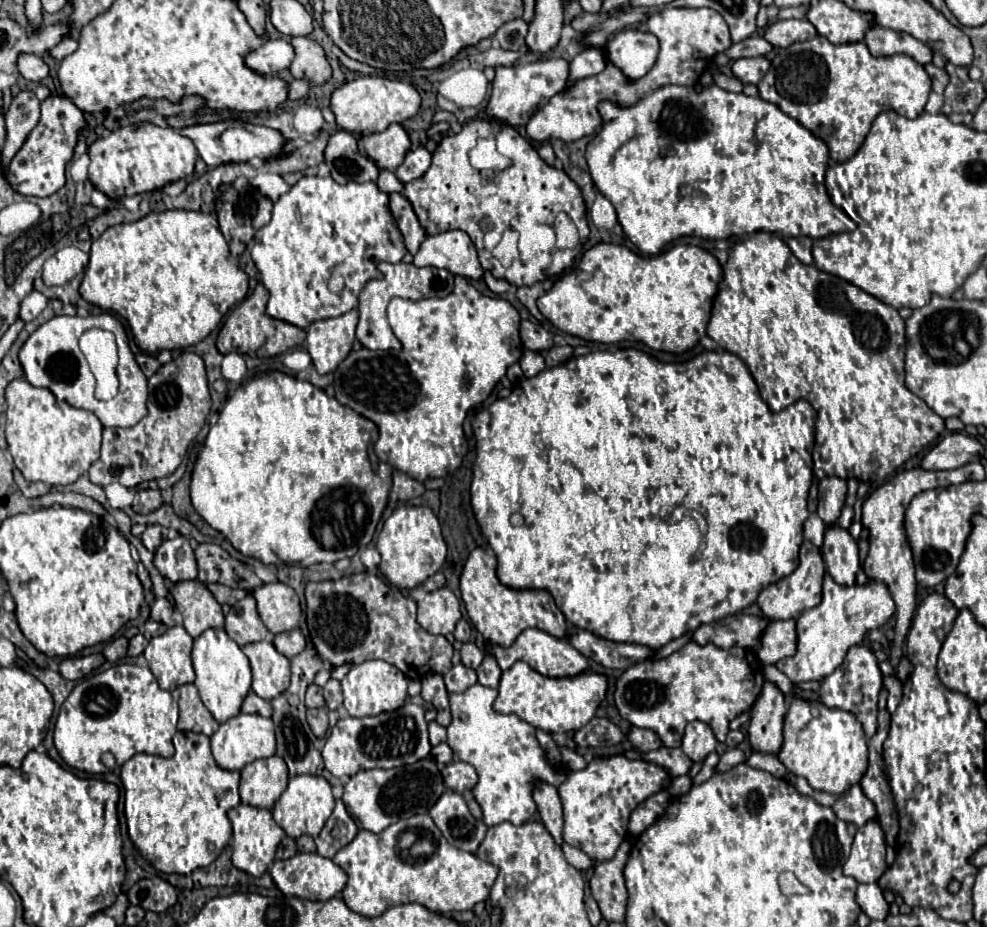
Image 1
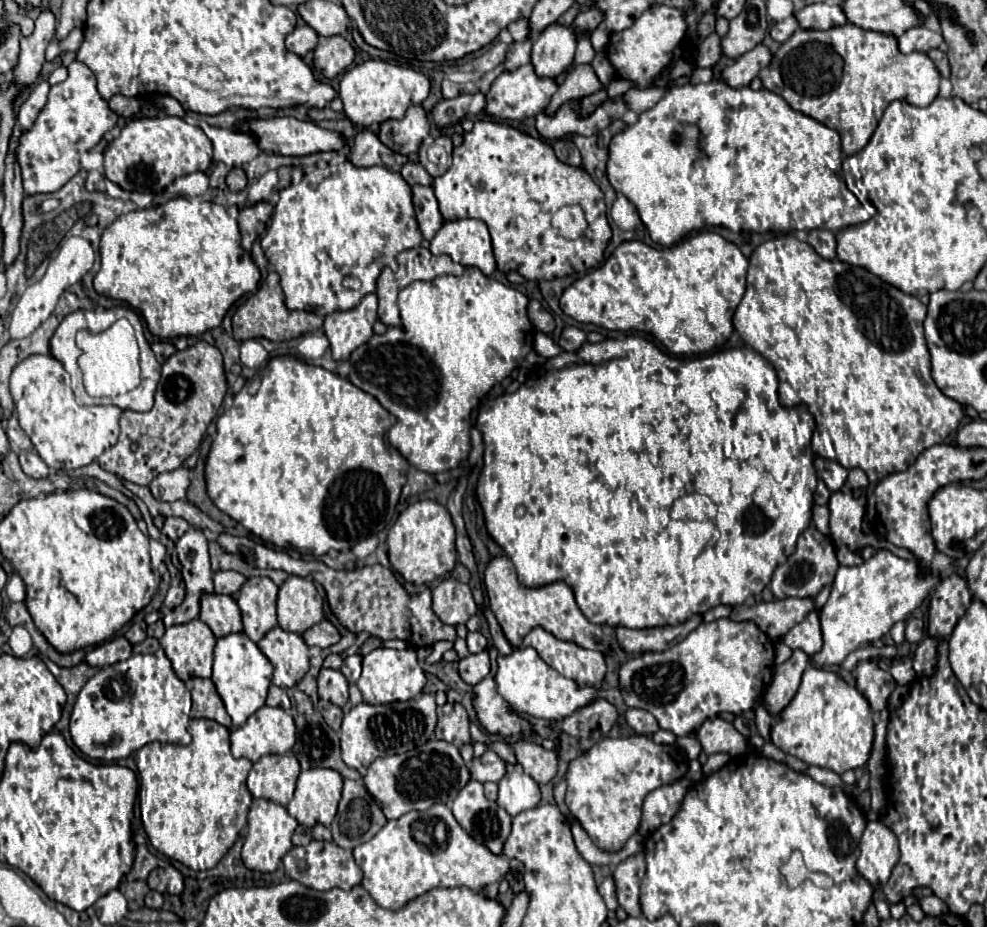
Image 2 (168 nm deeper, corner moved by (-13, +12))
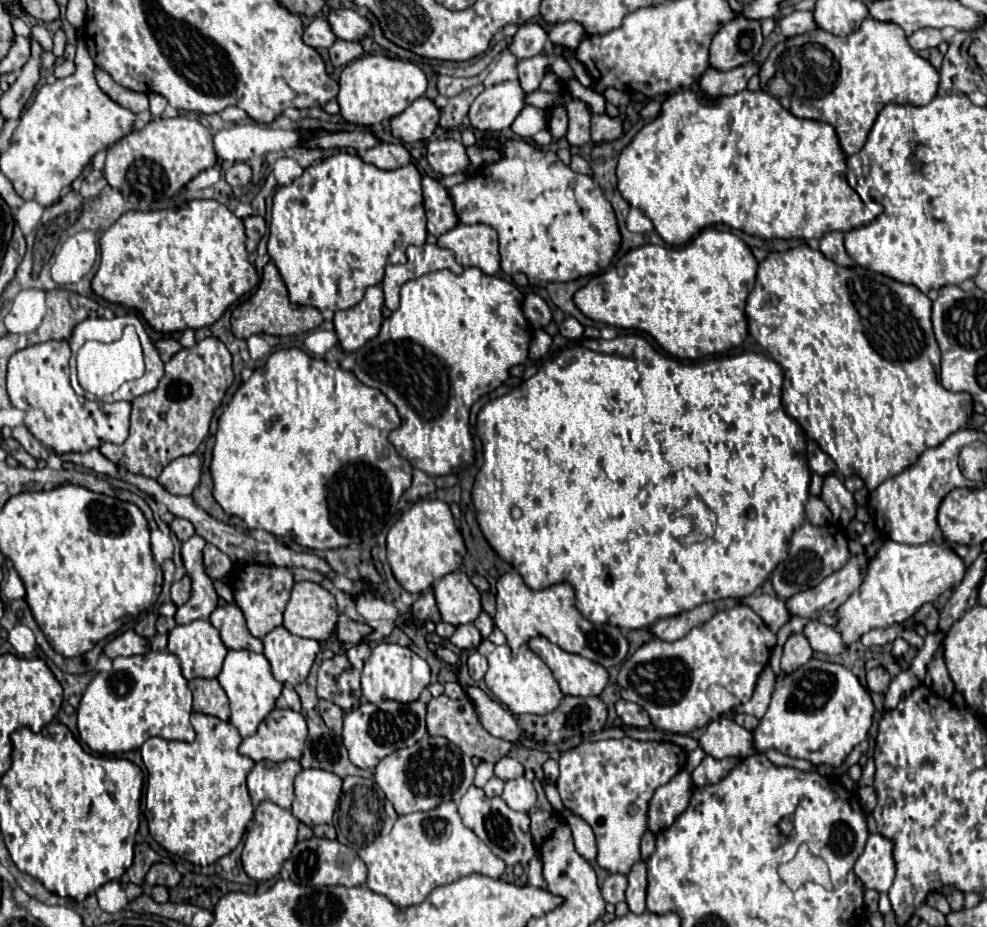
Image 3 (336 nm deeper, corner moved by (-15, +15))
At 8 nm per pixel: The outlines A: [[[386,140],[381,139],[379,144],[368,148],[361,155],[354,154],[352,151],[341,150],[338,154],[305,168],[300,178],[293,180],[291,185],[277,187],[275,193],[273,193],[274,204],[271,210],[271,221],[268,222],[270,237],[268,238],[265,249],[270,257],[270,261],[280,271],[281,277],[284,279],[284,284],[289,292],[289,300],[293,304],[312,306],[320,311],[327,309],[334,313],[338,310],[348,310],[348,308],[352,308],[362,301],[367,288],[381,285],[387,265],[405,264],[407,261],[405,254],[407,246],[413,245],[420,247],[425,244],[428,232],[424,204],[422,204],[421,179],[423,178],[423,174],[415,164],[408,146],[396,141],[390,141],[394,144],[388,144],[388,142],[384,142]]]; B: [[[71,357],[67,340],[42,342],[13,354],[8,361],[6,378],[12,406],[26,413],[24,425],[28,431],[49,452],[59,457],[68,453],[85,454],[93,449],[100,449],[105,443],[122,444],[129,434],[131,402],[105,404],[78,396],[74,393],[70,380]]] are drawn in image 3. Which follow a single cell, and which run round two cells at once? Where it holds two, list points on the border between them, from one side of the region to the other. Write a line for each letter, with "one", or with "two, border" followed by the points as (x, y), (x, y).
A: two, border (361, 155), (360, 157), (364, 161), (373, 163), (382, 169), (394, 169), (413, 162)
B: one

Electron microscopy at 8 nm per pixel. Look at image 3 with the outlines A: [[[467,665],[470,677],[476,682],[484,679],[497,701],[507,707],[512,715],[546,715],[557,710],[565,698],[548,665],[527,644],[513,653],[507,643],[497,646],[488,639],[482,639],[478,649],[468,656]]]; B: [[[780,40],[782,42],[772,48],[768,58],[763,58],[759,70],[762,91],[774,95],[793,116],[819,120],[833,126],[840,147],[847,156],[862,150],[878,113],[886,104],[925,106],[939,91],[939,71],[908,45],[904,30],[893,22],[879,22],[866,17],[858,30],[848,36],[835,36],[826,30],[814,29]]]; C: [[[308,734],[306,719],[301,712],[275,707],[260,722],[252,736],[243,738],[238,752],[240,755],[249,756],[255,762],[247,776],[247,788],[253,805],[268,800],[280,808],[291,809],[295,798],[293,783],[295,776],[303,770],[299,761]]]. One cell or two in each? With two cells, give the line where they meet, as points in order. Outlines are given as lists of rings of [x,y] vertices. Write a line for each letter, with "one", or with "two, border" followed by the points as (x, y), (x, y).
A: two, border (476, 650), (486, 659), (488, 664), (484, 678)
B: one
C: two, border (299, 760), (292, 758), (280, 761), (262, 759), (255, 762)

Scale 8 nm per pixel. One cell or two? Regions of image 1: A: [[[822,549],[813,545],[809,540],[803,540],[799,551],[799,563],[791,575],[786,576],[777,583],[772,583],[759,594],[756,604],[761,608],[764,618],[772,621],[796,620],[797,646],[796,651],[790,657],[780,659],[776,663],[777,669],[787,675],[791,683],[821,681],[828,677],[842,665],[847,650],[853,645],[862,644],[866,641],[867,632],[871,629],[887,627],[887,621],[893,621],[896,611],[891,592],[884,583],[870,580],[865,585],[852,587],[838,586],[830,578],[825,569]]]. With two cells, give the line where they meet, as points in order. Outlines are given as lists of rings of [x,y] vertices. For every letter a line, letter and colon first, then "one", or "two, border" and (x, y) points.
A: two, border (826, 573), (823, 577), (820, 601), (815, 606), (805, 609), (795, 619)

